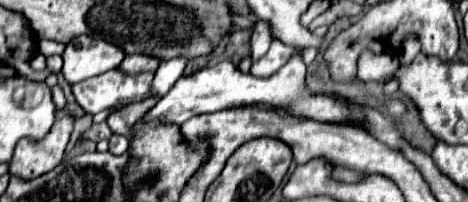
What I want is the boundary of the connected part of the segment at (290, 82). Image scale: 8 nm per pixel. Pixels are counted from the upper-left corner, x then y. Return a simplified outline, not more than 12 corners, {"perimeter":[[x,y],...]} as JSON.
{"perimeter":[[292,56],[270,78],[230,60],[182,76],[142,122],[272,104],[318,122],[362,120],[306,88]]}

